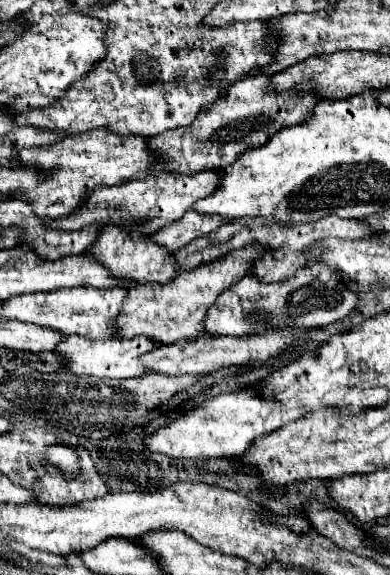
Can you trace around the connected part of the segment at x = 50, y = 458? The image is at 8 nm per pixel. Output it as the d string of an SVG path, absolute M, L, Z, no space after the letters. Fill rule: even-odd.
M54 443L54 445L50 445L44 451L44 457L46 457L46 461L54 469L58 469L62 473L64 481L78 479L78 475L80 475L80 465L78 465L80 457L78 457L78 453L76 453L74 447L62 445L62 443Z

